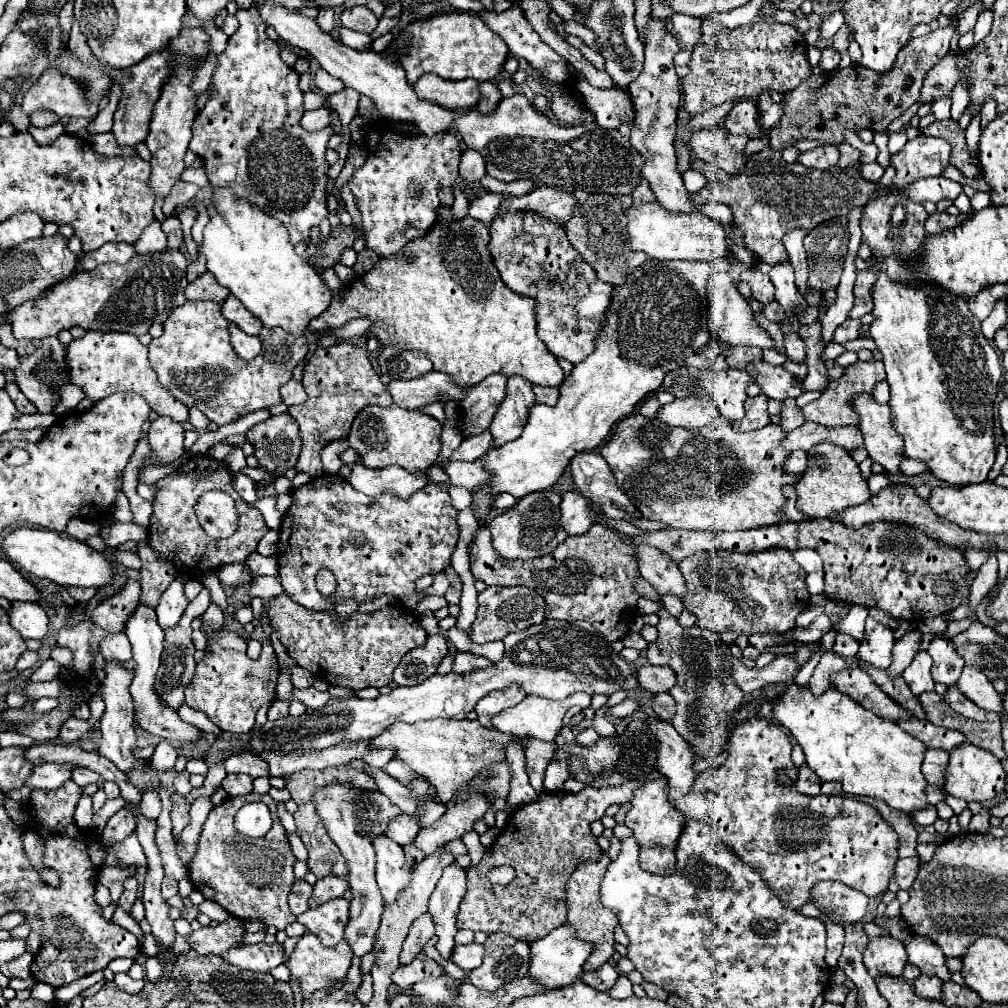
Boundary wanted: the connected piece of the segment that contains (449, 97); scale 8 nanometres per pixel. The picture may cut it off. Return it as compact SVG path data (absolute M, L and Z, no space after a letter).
M427 73L413 87L419 99L435 103L449 111L475 109L479 103L479 81L477 79L445 81L437 75Z

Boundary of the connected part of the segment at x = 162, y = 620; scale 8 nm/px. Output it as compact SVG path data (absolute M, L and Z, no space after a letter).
M173 581L165 589L165 593L161 595L159 607L155 609L159 625L163 629L173 627L175 623L179 623L181 615L185 613L185 609L187 609L187 599L185 599L185 593L183 593L183 585L179 581Z

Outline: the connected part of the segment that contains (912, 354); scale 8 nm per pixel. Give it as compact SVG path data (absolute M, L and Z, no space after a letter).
M877 265L873 267L877 283L873 285L875 321L871 323L871 337L883 353L887 383L891 391L889 407L895 431L905 439L905 455L923 461L937 479L965 487L987 481L995 463L995 431L993 431L993 401L1001 379L1001 363L995 349L981 333L979 319L969 313L967 301L953 297L939 287L903 285L891 281Z

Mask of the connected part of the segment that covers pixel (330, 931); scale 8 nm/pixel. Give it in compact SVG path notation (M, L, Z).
M339 897L331 899L319 909L309 909L297 917L309 933L317 935L325 947L333 947L343 939L343 931L349 923L349 901Z

